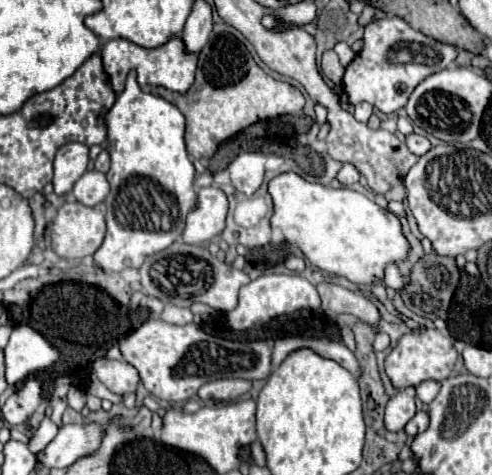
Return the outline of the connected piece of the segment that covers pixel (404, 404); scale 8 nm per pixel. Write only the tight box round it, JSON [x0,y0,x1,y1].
[385,389,415,431]

